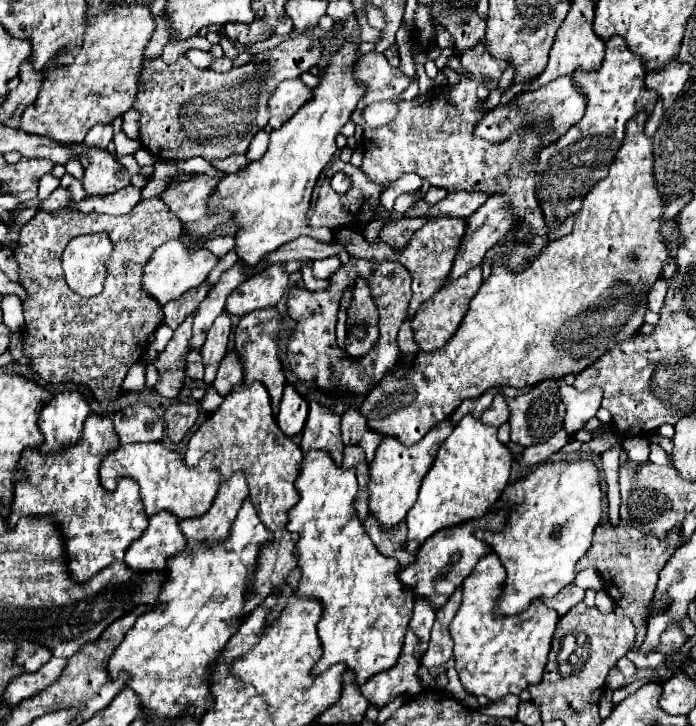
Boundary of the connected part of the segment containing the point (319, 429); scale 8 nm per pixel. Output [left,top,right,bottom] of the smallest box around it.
[300,400,344,464]

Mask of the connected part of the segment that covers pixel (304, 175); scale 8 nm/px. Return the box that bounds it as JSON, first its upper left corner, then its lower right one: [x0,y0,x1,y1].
[210,42,366,266]

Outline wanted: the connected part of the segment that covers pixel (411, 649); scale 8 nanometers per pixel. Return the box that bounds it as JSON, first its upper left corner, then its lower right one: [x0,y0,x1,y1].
[360,630,422,706]

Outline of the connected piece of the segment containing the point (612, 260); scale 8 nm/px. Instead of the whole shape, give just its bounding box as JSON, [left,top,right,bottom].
[362,112,670,444]

